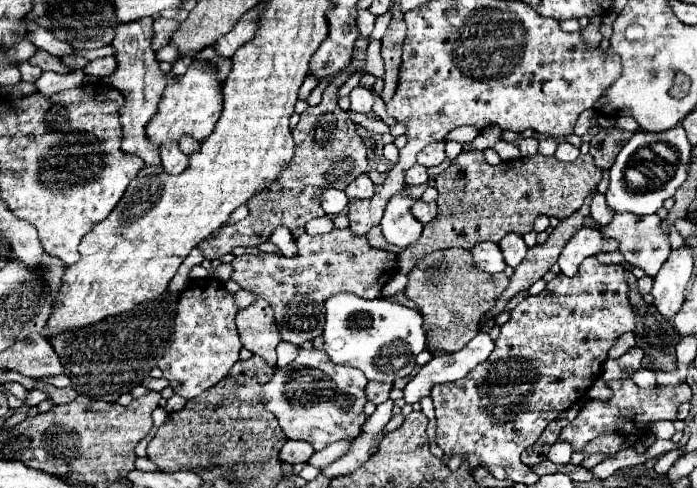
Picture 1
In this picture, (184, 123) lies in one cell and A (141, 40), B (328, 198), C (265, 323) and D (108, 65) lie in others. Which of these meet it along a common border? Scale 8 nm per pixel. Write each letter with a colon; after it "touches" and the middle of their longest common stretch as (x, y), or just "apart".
A: touches (153, 115)
B: apart
C: apart
D: apart

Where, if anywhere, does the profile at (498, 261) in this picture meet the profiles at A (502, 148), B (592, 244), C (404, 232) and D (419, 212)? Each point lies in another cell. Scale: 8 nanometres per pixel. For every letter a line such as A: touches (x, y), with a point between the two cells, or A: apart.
A: apart
B: apart
C: apart
D: apart

